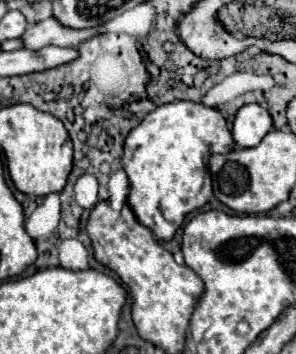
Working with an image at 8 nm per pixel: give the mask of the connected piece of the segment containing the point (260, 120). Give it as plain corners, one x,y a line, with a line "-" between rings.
246,104
238,110
232,136
238,146
252,148
272,130
272,118
260,104

